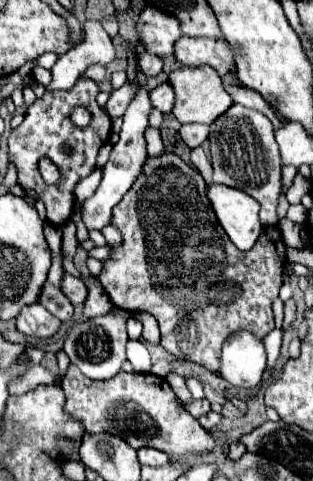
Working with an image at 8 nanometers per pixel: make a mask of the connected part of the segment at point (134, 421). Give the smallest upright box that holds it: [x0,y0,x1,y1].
[61,364,215,460]

